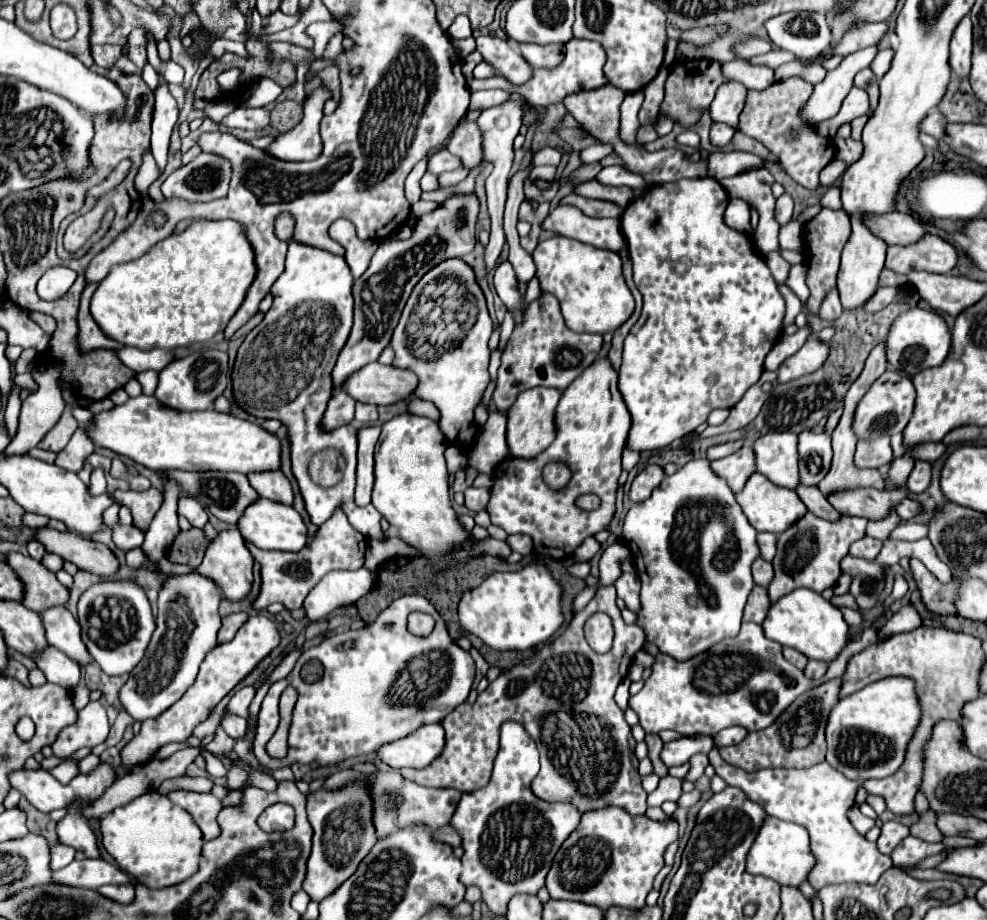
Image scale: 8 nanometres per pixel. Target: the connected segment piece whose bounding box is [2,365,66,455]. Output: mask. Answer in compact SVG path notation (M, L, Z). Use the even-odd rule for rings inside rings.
M40 365L32 369L32 377L38 383L38 391L34 395L28 395L22 401L22 413L20 413L20 425L18 425L18 433L16 437L10 441L10 445L2 451L2 455L22 455L28 453L32 447L36 447L42 437L58 423L62 411L66 409L66 401L62 397L60 387L56 385L58 377L60 377L60 367L58 365Z

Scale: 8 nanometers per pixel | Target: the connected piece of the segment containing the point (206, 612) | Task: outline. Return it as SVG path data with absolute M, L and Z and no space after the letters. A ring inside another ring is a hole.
M134 547L126 553L126 565L162 575L154 637L146 649L146 655L130 673L128 683L120 691L120 701L126 713L134 721L142 723L146 719L160 717L194 683L198 675L198 667L204 661L206 653L216 647L216 633L220 629L218 607L222 595L214 581L208 581L208 577L202 577L196 571L164 573L158 561L150 561L148 555L144 555L142 547Z

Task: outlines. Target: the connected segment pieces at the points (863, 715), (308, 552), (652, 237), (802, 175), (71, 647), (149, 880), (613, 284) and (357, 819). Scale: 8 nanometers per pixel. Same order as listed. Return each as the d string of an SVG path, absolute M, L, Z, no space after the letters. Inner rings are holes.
M886 677L882 681L870 683L868 687L864 687L862 691L844 697L830 713L828 717L828 725L826 725L826 743L828 743L828 755L826 761L840 771L844 777L854 779L854 781L866 781L866 779L882 779L888 777L892 773L898 771L898 767L902 765L902 759L906 757L906 749L908 743L912 741L918 725L922 719L922 707L918 703L918 693L914 689L914 681L908 681L908 677ZM860 737L886 737L890 739L890 747L892 747L892 755L884 761L876 761L872 765L860 767L858 765L858 757L854 759L854 749L860 749L860 741L858 745L854 743Z
M336 509L334 515L318 529L316 539L308 543L300 553L286 553L286 551L262 551L250 543L246 543L255 561L261 566L260 597L256 599L254 607L262 609L268 607L274 601L284 603L288 609L302 607L304 597L310 593L310 589L330 571L336 567L362 567L364 565L364 551L368 547L368 539L358 533L350 521L346 521L346 515L342 509Z
M704 177L704 179L680 179L678 183L662 183L662 185L650 187L642 197L632 201L622 213L620 227L626 237L628 253L630 253L632 265L634 265L634 283L644 297L644 307L642 307L640 319L634 323L634 327L630 329L630 333L624 341L622 367L618 371L620 373L618 387L620 387L620 393L624 397L628 411L632 415L632 429L628 435L628 447L634 451L652 451L652 449L666 447L672 441L694 433L694 429L706 421L710 411L732 409L732 405L736 405L742 399L746 389L760 379L760 375L764 373L764 359L782 335L786 301L784 301L784 297L778 289L778 283L774 281L774 277L766 265L766 259L756 249L754 239L748 233L730 229L724 223L726 205L728 205L728 193L724 191L724 187L718 181L714 181L712 177Z
M788 77L784 81L772 83L764 91L748 91L748 101L740 113L740 131L748 137L762 141L778 159L784 171L802 187L818 189L820 171L834 159L834 145L828 137L816 131L816 125L806 125L798 117L798 109L806 105L814 87L802 77Z
M54 607L44 611L42 621L46 627L46 639L52 647L60 649L82 667L92 663L92 657L80 637L80 625L66 607Z
M148 791L128 805L110 811L100 821L100 831L104 849L116 859L120 869L152 889L176 885L198 869L198 857L204 843L198 825L188 811L174 805L158 791Z
M552 237L538 243L532 257L542 293L550 293L560 301L564 321L570 329L604 335L616 331L632 315L634 297L622 277L622 261L618 253L568 237Z
M358 783L340 791L318 789L316 793L308 795L308 821L314 829L314 837L302 889L312 901L320 903L324 897L334 893L334 889L338 889L338 885L342 885L342 881L346 881L356 871L360 861L370 853L376 843L370 815L372 801L368 791Z

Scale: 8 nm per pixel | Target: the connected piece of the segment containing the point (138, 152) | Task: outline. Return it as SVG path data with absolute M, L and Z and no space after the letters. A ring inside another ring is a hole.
M116 67L112 69L102 69L102 75L106 75L126 93L128 97L128 107L126 107L126 125L114 125L114 121L106 117L94 117L94 141L90 147L90 159L98 167L98 175L110 175L112 169L122 161L122 159L132 159L134 167L132 171L136 173L138 167L142 165L142 157L150 151L150 123L152 123L152 91L144 83L140 75L130 75L124 73Z

